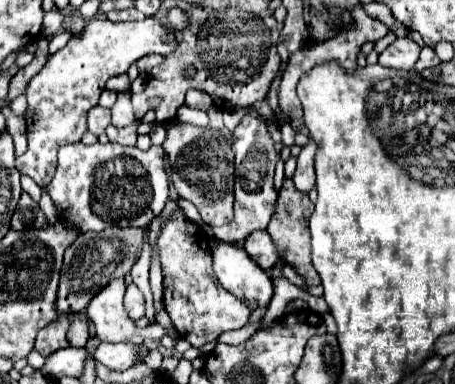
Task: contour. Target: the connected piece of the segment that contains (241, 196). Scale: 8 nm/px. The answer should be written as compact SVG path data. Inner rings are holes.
M244 115L238 127L232 131L232 151L234 151L234 167L236 167L236 185L234 185L234 219L224 227L214 227L216 237L224 237L226 241L244 241L252 231L266 229L268 221L276 207L276 189L274 189L274 169L278 163L278 149L268 133L268 123L264 123L258 115Z

